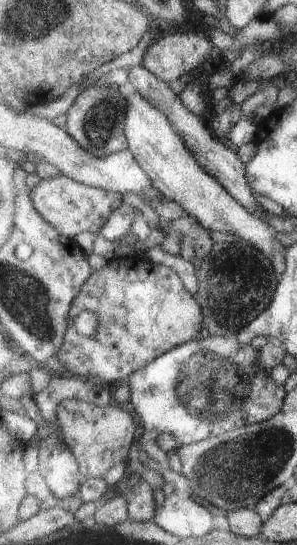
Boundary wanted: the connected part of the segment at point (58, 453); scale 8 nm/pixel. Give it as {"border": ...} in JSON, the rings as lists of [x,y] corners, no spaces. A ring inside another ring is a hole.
{"border":[[[62,432],[51,433],[39,443],[39,466],[46,483],[59,498],[77,496],[85,478],[82,476],[78,459],[61,440]]]}

